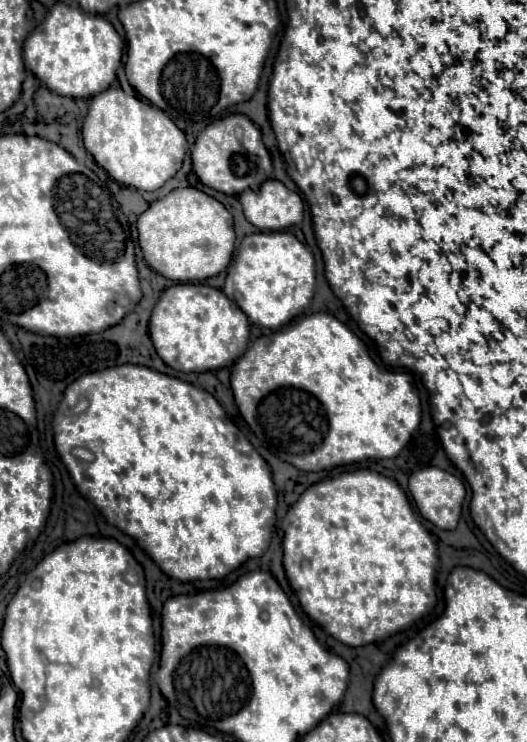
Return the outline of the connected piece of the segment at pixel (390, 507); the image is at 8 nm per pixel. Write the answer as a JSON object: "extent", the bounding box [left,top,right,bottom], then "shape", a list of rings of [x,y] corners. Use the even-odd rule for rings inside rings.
{"extent":[281,469,437,647],"shape":[[[357,469],[357,471],[345,471],[333,477],[328,477],[311,485],[311,489],[307,489],[295,505],[289,507],[281,529],[285,531],[283,537],[283,567],[287,573],[287,579],[295,591],[295,595],[299,597],[301,609],[317,623],[321,625],[329,635],[333,635],[335,639],[339,639],[345,645],[351,647],[361,647],[367,643],[375,643],[379,639],[385,639],[397,631],[401,631],[405,625],[409,625],[411,621],[423,617],[425,613],[429,613],[435,605],[435,567],[437,567],[437,545],[431,537],[431,533],[421,525],[421,521],[417,519],[407,495],[403,493],[403,489],[399,487],[397,481],[383,477],[375,471],[369,469]]]}

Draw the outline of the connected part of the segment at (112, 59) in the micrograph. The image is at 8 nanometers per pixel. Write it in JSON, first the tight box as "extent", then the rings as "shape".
{"extent":[23,3,123,99],"shape":[[[55,3],[45,21],[25,39],[23,61],[51,91],[65,97],[87,99],[105,91],[121,65],[123,39],[101,15],[87,15],[65,3]]]}

